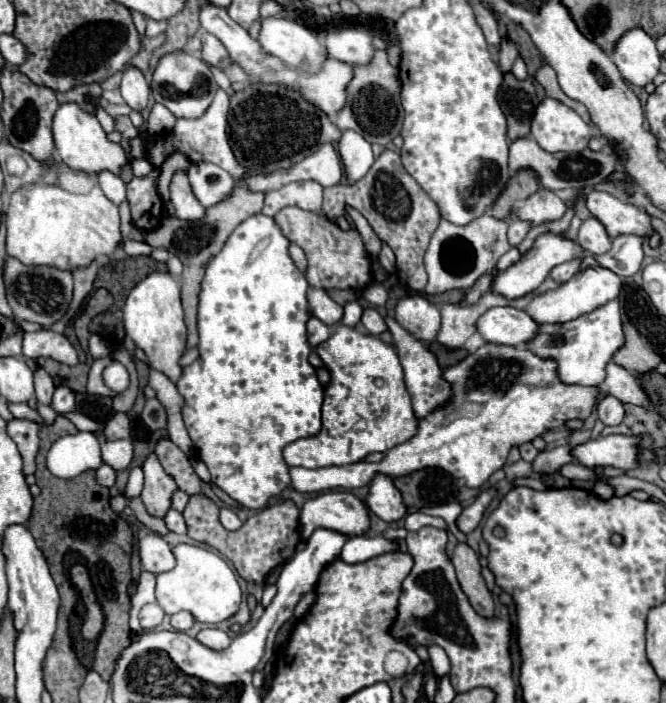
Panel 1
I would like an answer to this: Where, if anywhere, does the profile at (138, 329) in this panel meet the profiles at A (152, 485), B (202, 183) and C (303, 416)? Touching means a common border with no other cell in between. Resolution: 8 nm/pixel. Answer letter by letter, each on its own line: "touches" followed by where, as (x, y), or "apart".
A: apart
B: apart
C: touches (180, 374)

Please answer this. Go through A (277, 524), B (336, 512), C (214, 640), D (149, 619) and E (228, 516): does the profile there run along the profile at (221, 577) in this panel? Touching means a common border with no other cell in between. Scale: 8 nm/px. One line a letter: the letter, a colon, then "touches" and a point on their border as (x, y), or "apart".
A: touches (223, 557)
B: apart
C: touches (210, 625)
D: touches (162, 608)
E: apart

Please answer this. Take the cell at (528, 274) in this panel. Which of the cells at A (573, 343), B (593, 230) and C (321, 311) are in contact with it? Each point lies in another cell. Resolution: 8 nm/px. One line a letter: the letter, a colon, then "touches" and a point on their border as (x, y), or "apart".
A: apart
B: touches (580, 246)
C: apart

